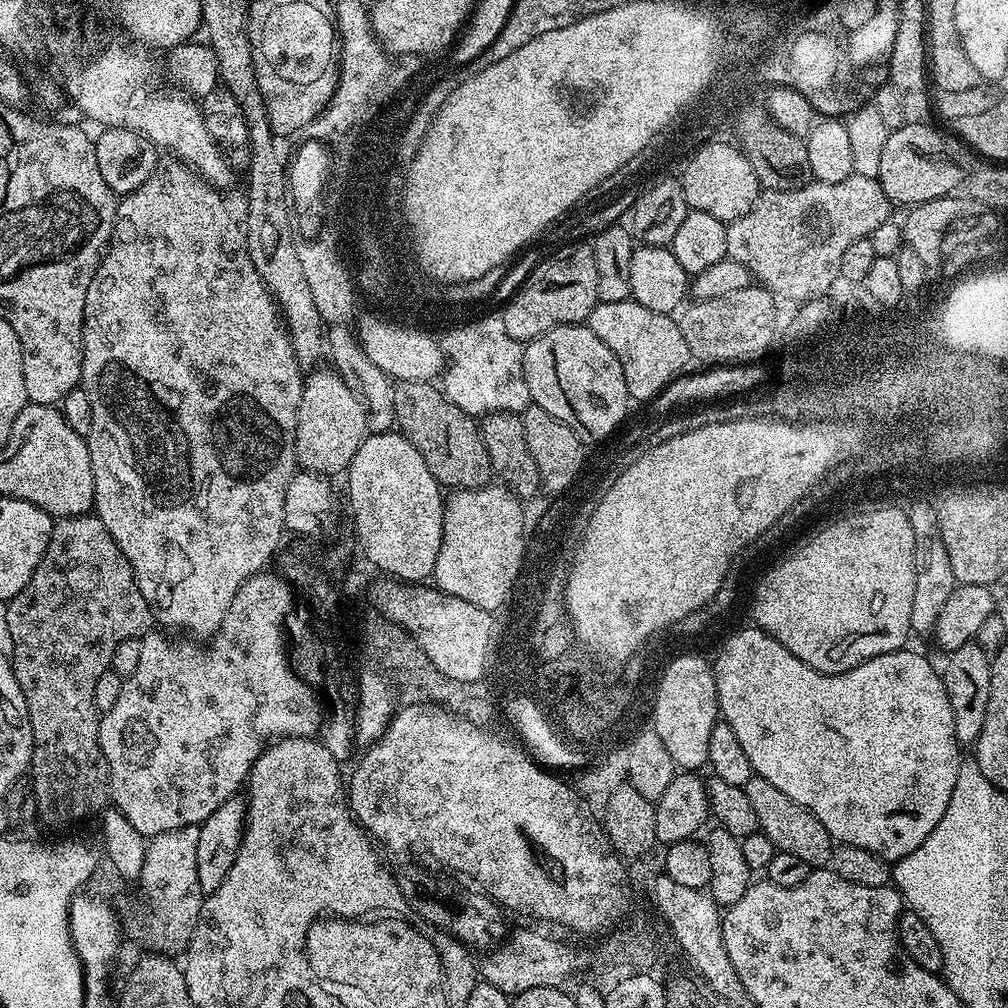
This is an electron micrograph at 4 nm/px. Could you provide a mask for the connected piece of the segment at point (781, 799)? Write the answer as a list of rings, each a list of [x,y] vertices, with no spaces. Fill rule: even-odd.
[[[755,774],[750,778],[750,782],[744,784],[743,790],[746,798],[750,798],[750,806],[754,806],[754,814],[758,814],[759,831],[763,832],[766,838],[770,838],[777,852],[795,854],[814,870],[831,865],[834,841],[829,836],[826,826],[818,822],[813,812],[798,806],[798,802],[786,798],[786,794],[778,790],[778,786]]]

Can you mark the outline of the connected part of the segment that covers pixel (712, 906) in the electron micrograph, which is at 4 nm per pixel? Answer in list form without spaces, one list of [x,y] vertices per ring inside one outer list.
[[[665,874],[659,876],[654,882],[656,906],[691,964],[708,982],[711,988],[709,991],[721,1001],[724,999],[732,1004],[746,1004],[749,1001],[748,992],[738,977],[734,964],[730,962],[729,952],[722,938],[723,917],[719,905],[703,889],[683,886]]]

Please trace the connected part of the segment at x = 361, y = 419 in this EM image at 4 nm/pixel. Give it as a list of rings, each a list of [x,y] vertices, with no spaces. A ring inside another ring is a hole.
[[[327,367],[313,369],[314,372],[312,374],[310,372],[305,379],[302,402],[299,403],[298,422],[295,426],[295,458],[299,469],[334,478],[336,474],[341,475],[347,471],[349,462],[357,453],[358,446],[367,436],[368,418],[367,407],[361,397],[347,386],[338,371],[333,367]]]

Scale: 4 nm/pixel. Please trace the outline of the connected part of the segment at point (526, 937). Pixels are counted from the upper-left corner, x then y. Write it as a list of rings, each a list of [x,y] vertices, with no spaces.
[[[520,928],[511,933],[503,941],[502,946],[489,951],[488,956],[479,965],[478,972],[483,983],[502,990],[508,997],[522,994],[535,988],[558,988],[564,979],[576,968],[576,956],[568,944],[560,940],[551,940],[540,932],[531,932],[528,928]]]

